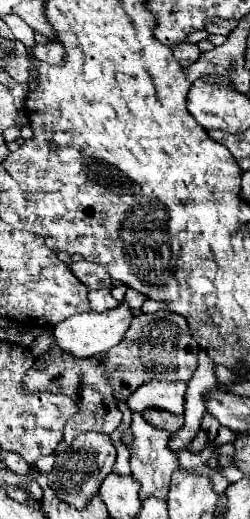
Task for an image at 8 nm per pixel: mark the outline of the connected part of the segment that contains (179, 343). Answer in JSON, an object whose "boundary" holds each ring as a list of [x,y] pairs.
{"boundary":[[[156,311],[142,313],[132,319],[132,325],[124,339],[106,353],[88,357],[88,359],[72,359],[72,355],[60,355],[56,351],[56,341],[48,351],[40,355],[40,361],[32,365],[32,369],[24,377],[24,387],[28,391],[50,391],[64,393],[72,397],[84,415],[76,417],[78,433],[80,431],[100,431],[112,433],[120,421],[122,411],[118,409],[118,401],[128,399],[132,391],[136,391],[142,383],[150,379],[182,379],[188,381],[196,369],[198,343],[190,335],[188,323],[178,313]]]}

